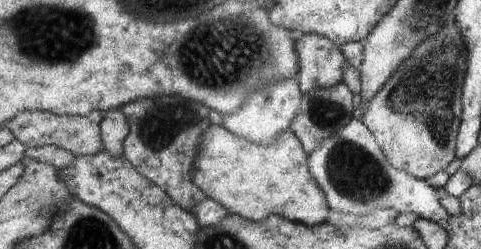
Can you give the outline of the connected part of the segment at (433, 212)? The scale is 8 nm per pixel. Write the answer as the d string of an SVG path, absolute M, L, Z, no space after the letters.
M353 117L341 131L333 132L316 152L308 154L308 169L321 192L325 193L328 205L337 213L367 215L391 208L398 214L417 214L423 219L437 222L445 230L452 219L448 210L441 205L441 194L425 180L396 169L375 140L375 134L359 118Z

